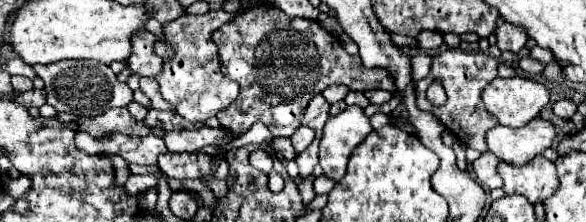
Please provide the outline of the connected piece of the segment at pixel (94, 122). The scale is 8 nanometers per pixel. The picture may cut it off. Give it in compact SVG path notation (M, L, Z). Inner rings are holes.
M127 107L121 109L109 109L103 115L97 117L79 117L75 123L77 131L85 131L93 137L101 137L105 133L127 133L127 135L149 135L153 129L143 121L137 121L131 117Z

